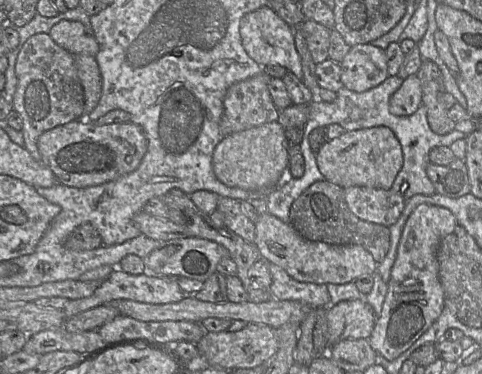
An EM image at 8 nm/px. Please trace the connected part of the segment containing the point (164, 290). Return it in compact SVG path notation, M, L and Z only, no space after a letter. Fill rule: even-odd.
M114 268L109 277L104 280L100 287L87 298L68 300L63 308L66 317L72 317L89 309L106 305L114 300L126 299L149 304L168 304L181 301L186 294L177 283L160 276L150 276L142 273L131 275L118 268Z

